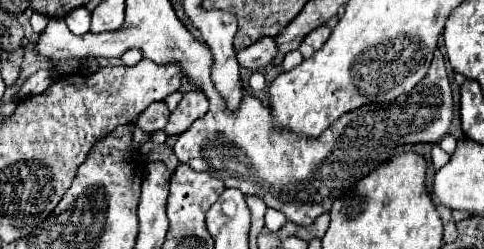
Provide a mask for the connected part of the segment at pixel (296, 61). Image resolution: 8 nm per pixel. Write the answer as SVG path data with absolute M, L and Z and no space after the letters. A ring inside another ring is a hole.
M298 50L290 51L283 59L283 69L285 71L290 71L291 69L298 66L303 61L303 57Z

